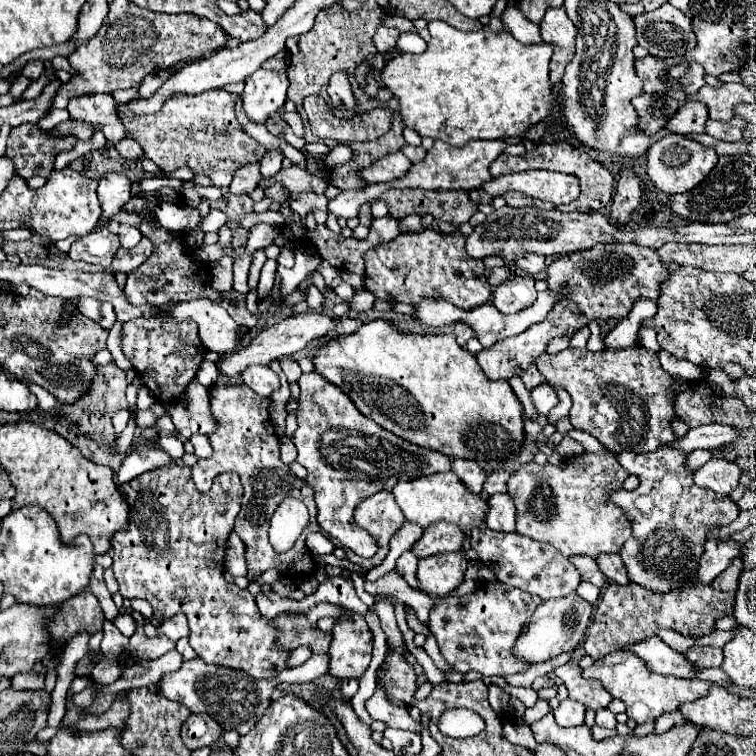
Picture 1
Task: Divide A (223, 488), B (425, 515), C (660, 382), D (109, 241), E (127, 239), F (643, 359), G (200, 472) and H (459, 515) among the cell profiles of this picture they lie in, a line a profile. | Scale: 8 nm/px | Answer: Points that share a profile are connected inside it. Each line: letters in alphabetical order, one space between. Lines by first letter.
A
B H
C F
D
E
G

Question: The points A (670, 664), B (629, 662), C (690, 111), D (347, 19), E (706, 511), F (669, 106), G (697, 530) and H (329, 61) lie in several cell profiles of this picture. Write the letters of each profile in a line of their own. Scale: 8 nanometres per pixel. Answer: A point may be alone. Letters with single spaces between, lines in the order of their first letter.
A
B
C
D H
E G
F

